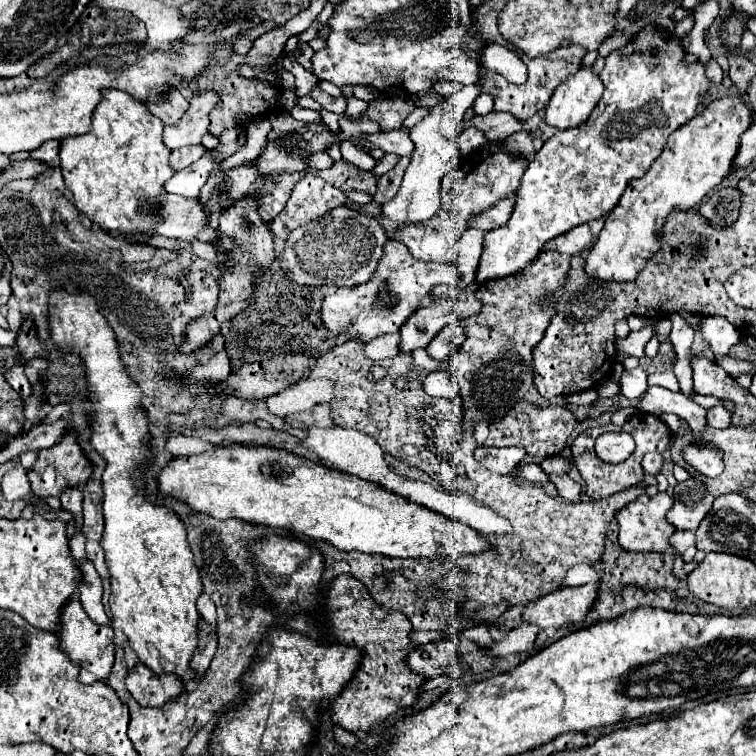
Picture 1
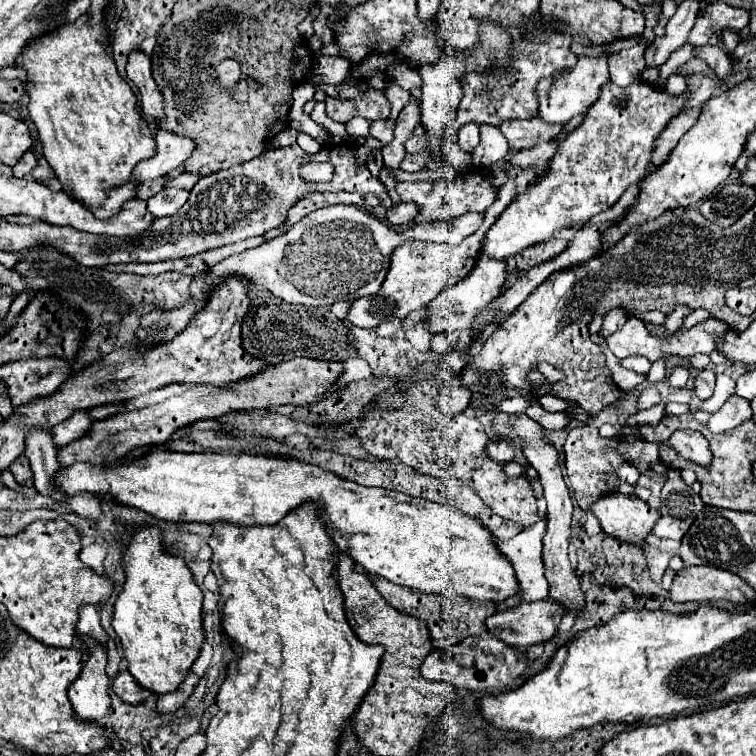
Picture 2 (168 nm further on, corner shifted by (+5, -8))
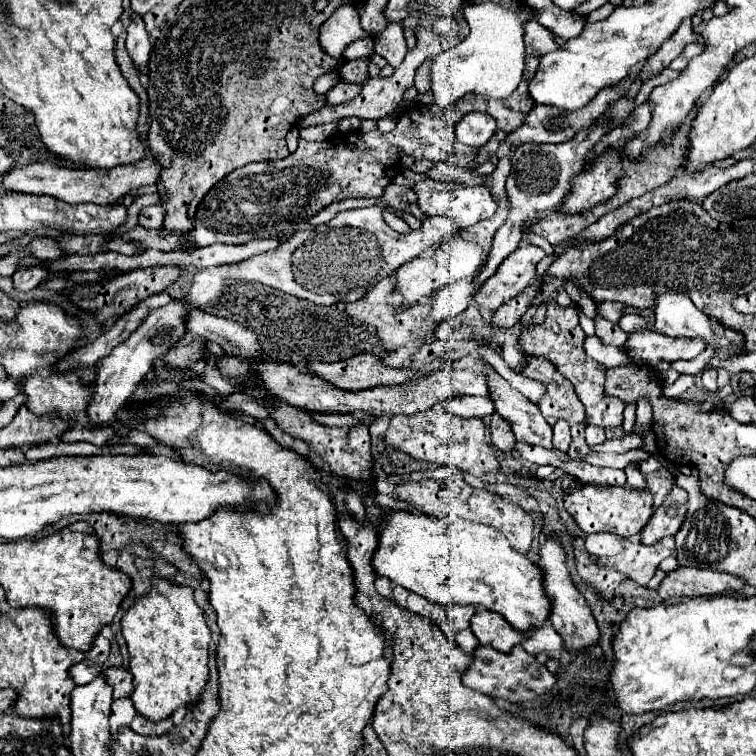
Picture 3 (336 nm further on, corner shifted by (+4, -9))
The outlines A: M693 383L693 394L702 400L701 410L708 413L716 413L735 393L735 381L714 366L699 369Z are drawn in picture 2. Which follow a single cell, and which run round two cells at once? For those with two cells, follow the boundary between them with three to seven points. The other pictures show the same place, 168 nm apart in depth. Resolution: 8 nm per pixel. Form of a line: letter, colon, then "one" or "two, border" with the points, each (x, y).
A: two, border (717, 372), (713, 392), (702, 401)

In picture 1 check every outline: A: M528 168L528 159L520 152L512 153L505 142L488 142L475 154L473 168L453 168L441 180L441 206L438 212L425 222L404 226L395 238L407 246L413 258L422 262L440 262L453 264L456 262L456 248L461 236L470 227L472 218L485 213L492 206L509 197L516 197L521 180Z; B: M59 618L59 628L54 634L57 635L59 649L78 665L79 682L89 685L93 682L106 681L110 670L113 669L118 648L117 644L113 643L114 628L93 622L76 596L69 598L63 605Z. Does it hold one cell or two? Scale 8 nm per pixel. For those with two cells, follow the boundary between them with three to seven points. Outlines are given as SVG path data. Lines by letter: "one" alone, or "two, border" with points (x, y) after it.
A: one
B: one

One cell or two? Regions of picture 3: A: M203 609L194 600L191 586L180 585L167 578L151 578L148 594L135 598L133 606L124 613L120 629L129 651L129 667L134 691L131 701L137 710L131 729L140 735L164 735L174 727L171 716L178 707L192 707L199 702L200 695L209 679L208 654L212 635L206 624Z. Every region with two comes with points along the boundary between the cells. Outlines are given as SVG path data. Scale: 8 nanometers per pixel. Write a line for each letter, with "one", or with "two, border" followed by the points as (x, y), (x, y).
A: two, border (137, 714), (140, 713), (154, 721), (170, 716)

